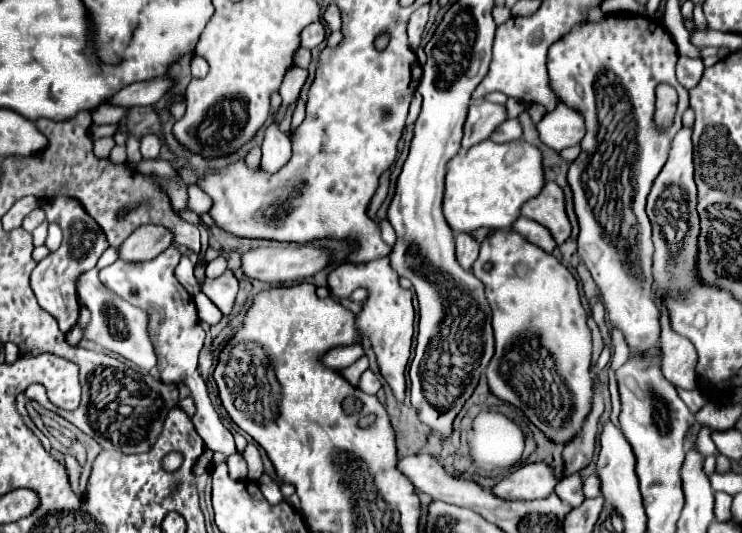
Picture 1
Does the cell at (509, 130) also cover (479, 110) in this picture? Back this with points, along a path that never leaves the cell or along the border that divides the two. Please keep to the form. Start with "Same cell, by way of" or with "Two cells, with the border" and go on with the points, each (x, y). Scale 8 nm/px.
Two cells, with the border (490, 138), (492, 136), (492, 133), (495, 133), (496, 129), (502, 123), (504, 123), (504, 121), (507, 121), (508, 119)

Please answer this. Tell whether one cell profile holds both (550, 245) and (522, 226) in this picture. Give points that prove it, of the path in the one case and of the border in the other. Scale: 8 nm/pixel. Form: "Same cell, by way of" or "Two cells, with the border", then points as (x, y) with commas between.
Same cell, by way of (538, 229)

